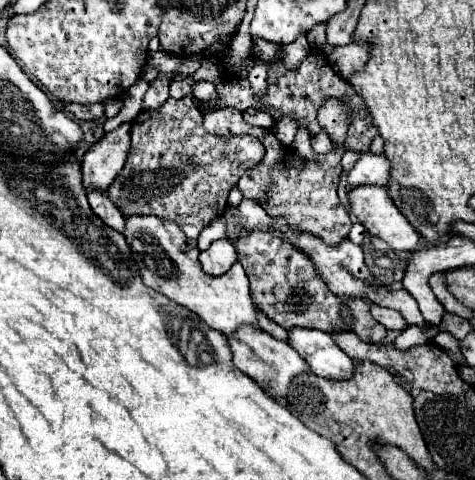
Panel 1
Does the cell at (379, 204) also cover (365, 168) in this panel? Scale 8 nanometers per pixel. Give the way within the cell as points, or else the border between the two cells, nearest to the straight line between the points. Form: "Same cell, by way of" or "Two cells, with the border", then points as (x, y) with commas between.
Two cells, with the border (348, 193), (351, 190), (357, 189), (359, 186), (386, 187)

